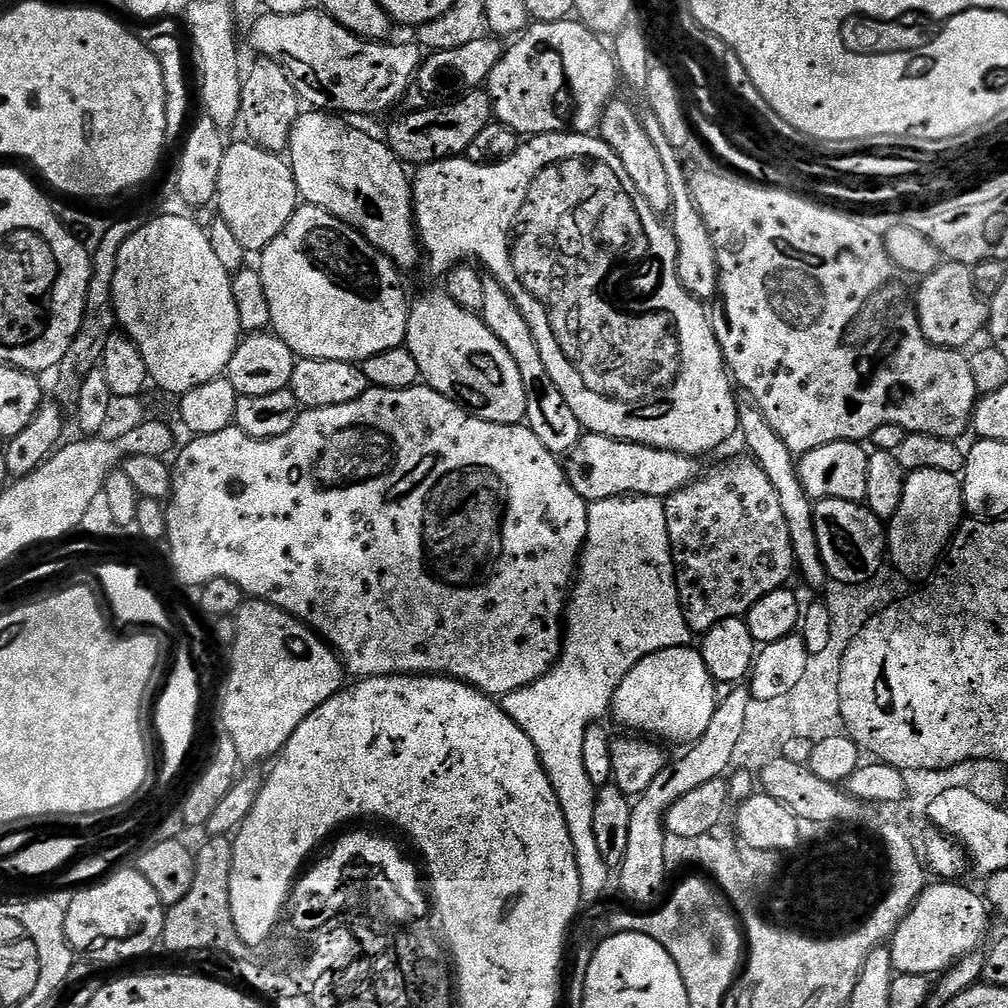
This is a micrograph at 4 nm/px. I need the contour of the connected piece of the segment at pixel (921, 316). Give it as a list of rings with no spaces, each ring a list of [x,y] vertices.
[[[944,262],[920,281],[920,289],[914,292],[914,320],[920,335],[938,348],[964,350],[986,324],[986,304],[974,285],[973,269]]]

